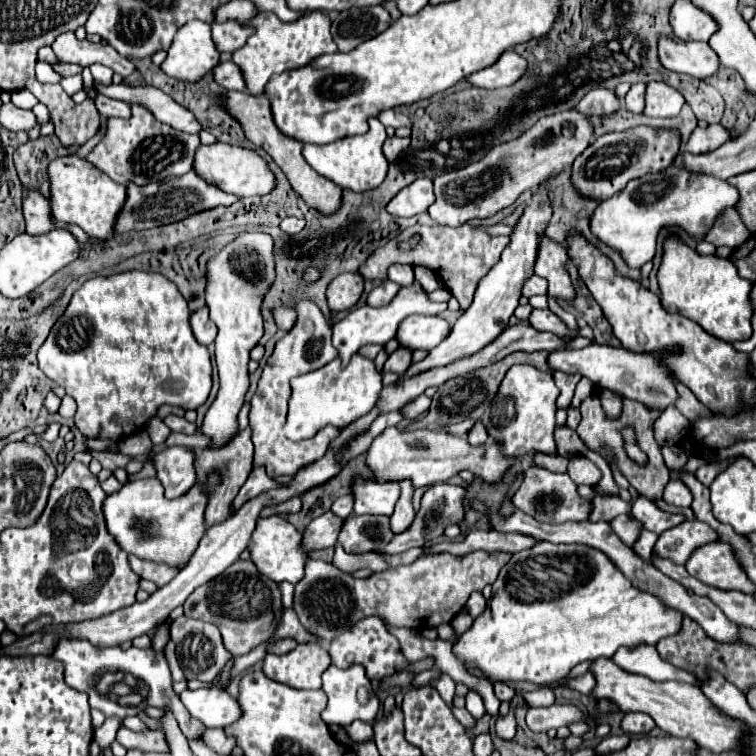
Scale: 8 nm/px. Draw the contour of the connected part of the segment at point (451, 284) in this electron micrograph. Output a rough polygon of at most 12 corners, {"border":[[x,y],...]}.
{"border":[[468,223],[410,227],[416,249],[380,247],[360,275],[386,281],[394,263],[426,265],[470,307],[508,237]]}

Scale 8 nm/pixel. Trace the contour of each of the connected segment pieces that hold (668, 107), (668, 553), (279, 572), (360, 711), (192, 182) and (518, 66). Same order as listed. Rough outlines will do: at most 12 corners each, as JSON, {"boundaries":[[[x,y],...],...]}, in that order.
{"boundaries":[[[666,83],[646,85],[644,115],[676,117],[684,105],[680,91]],[[696,519],[660,533],[658,557],[684,565],[696,547],[718,535]],[[260,517],[248,545],[256,569],[296,583],[306,555],[300,531]],[[330,665],[322,673],[328,705],[324,723],[370,723],[378,697],[362,705],[358,687],[370,687],[362,665]],[[196,173],[126,187],[116,231],[142,231],[238,197]],[[512,49],[496,65],[480,69],[466,81],[498,89],[518,81],[526,59]]]}

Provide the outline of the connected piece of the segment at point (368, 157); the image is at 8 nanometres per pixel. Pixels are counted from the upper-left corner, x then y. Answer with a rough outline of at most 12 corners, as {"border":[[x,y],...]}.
{"border":[[384,125],[326,145],[304,145],[316,173],[368,191],[388,171]]}

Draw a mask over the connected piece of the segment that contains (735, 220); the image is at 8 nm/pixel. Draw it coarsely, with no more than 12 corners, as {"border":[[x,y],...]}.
{"border":[[726,209],[704,239],[716,247],[750,237],[736,209]]}

